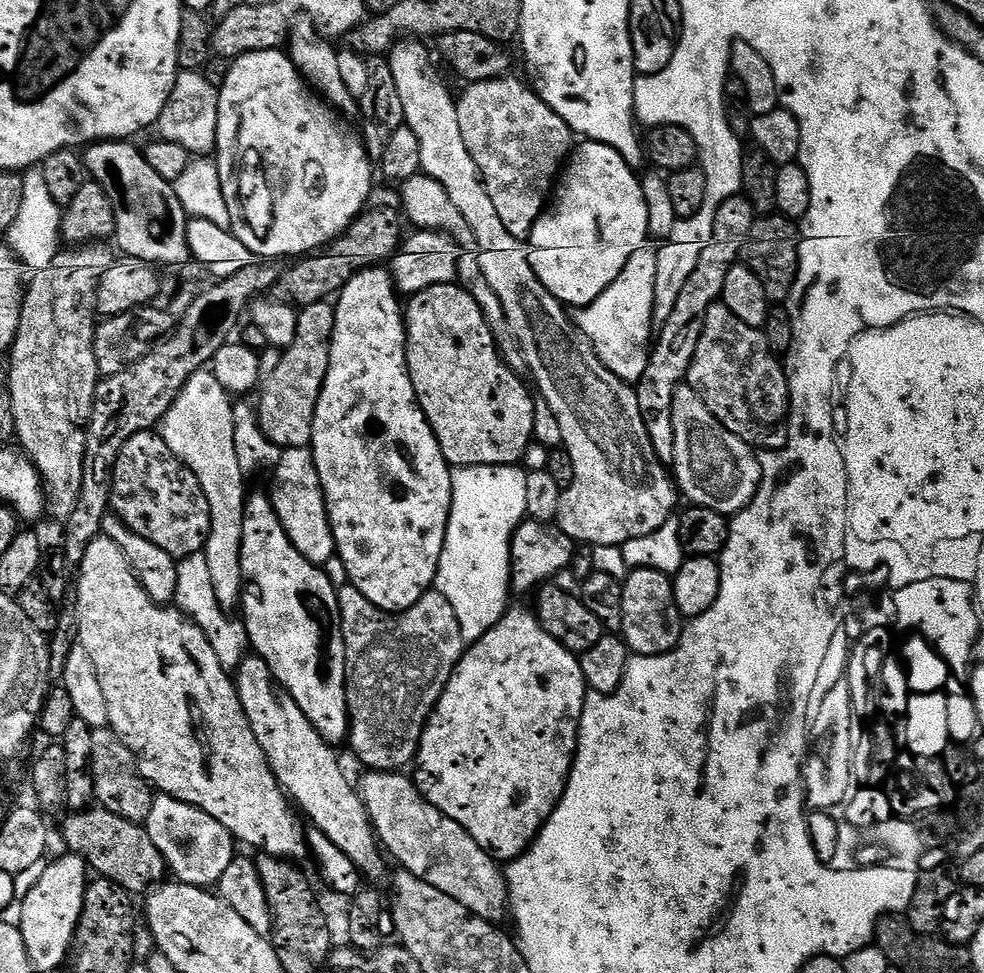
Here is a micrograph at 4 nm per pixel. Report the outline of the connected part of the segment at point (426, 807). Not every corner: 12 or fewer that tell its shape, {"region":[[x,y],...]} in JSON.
{"region":[[368,770],[383,851],[478,918],[509,915],[491,852],[399,771]]}

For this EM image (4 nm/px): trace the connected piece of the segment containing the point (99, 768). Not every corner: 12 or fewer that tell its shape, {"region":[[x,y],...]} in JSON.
{"region":[[94,728],[95,803],[144,824],[154,789],[113,728]]}

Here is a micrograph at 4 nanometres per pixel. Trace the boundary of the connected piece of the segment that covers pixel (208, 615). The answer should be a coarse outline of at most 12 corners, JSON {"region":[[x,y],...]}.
{"region":[[203,554],[177,563],[174,601],[224,671],[235,673],[250,652],[243,619],[214,594]]}

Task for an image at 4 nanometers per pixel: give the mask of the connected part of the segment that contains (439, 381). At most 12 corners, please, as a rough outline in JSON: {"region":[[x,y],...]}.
{"region":[[459,283],[406,304],[416,401],[453,469],[519,465],[538,401]]}

